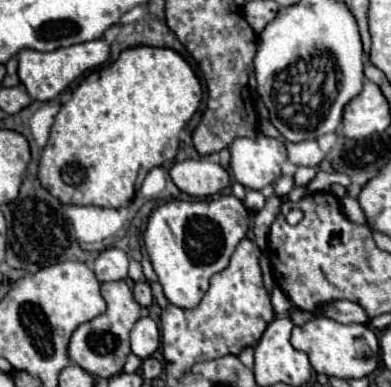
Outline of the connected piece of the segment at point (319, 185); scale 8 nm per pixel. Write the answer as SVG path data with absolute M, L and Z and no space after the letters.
M317 171L315 179L307 185L307 195L309 193L317 193L317 191L329 191L329 187L333 183L341 183L341 185L349 185L349 177L341 175L341 173L325 173L325 171Z

